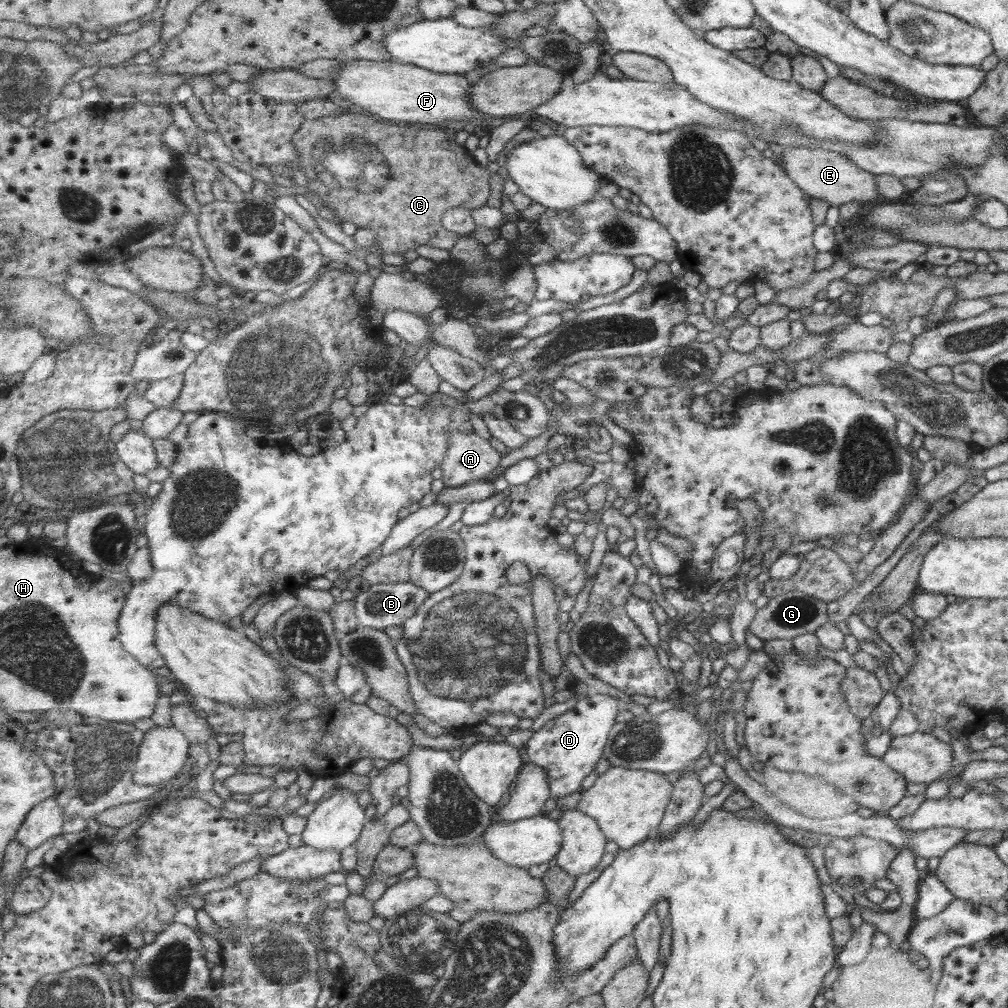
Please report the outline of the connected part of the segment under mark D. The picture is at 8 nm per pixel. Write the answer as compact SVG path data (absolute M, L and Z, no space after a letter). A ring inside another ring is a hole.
M593 692L580 697L580 701L562 715L548 721L542 728L532 734L525 746L526 761L533 762L536 766L541 766L547 770L552 787L552 798L565 797L574 792L582 793L581 782L595 770L597 762L604 758L607 740L610 738L610 732L618 723L617 716L621 710L621 702L609 695Z

